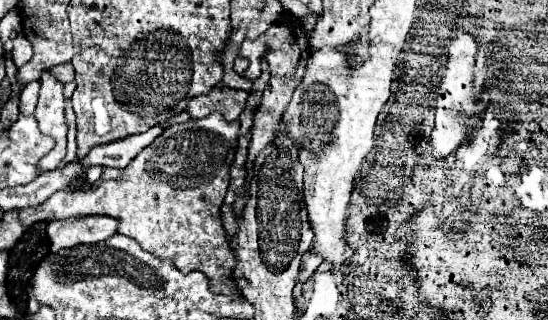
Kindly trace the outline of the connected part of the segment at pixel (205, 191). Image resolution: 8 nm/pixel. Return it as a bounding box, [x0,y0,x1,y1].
[18,114,240,296]

